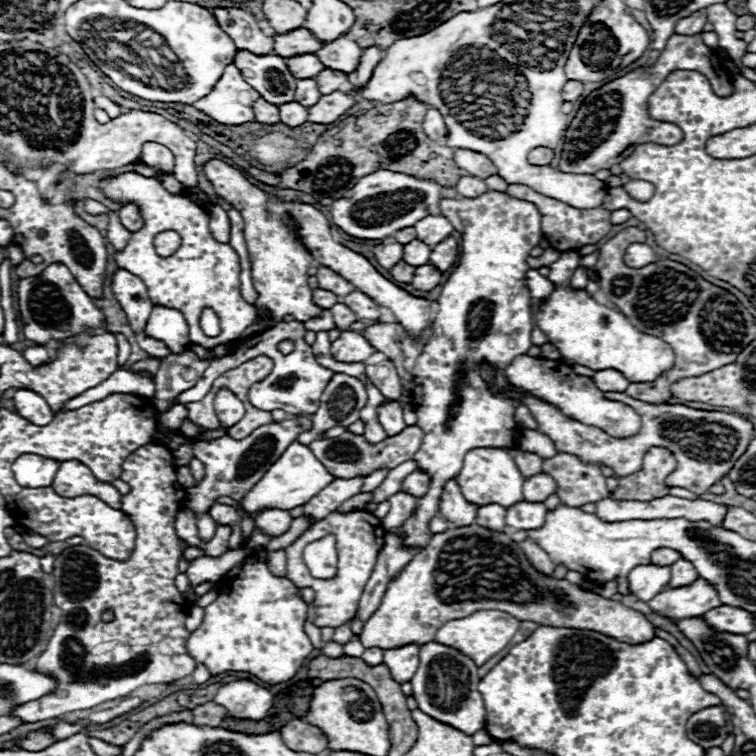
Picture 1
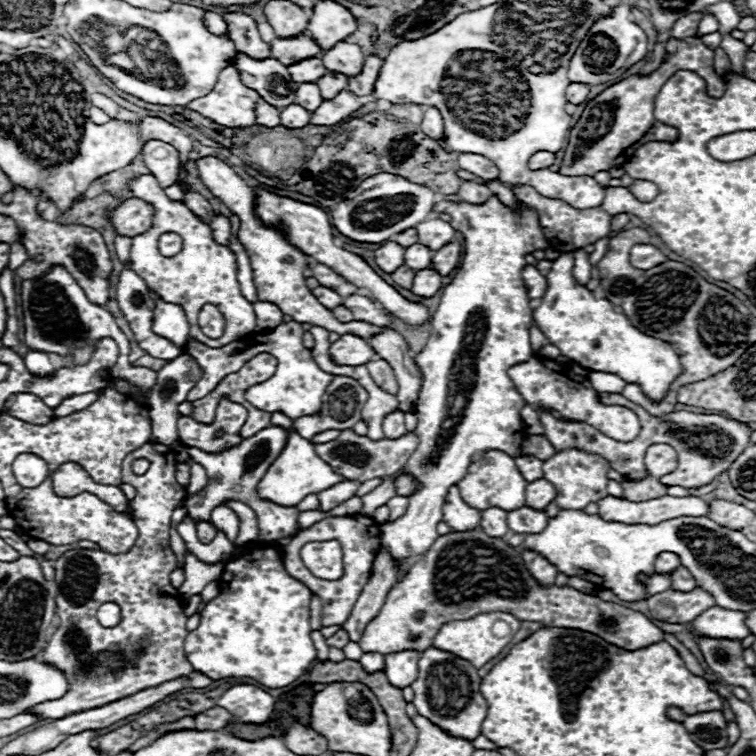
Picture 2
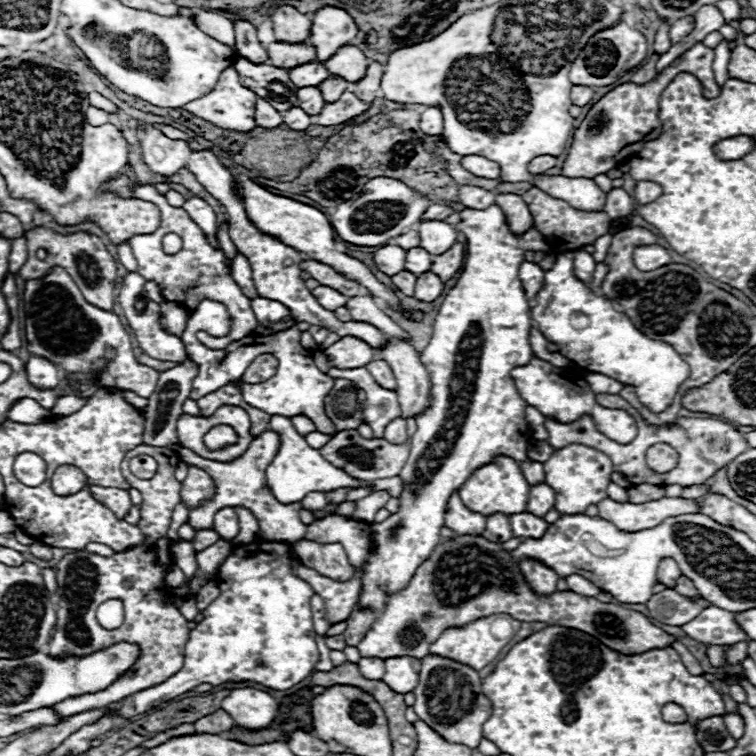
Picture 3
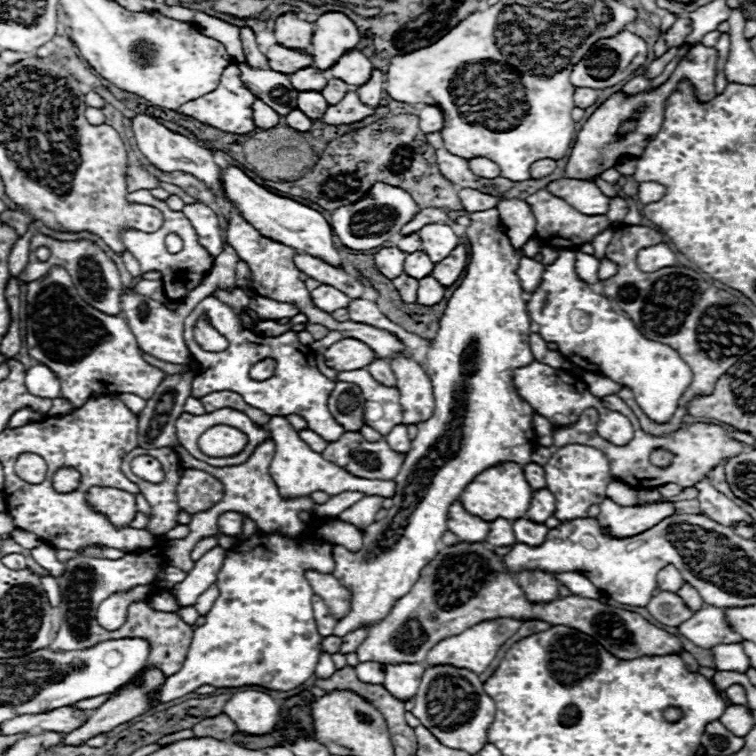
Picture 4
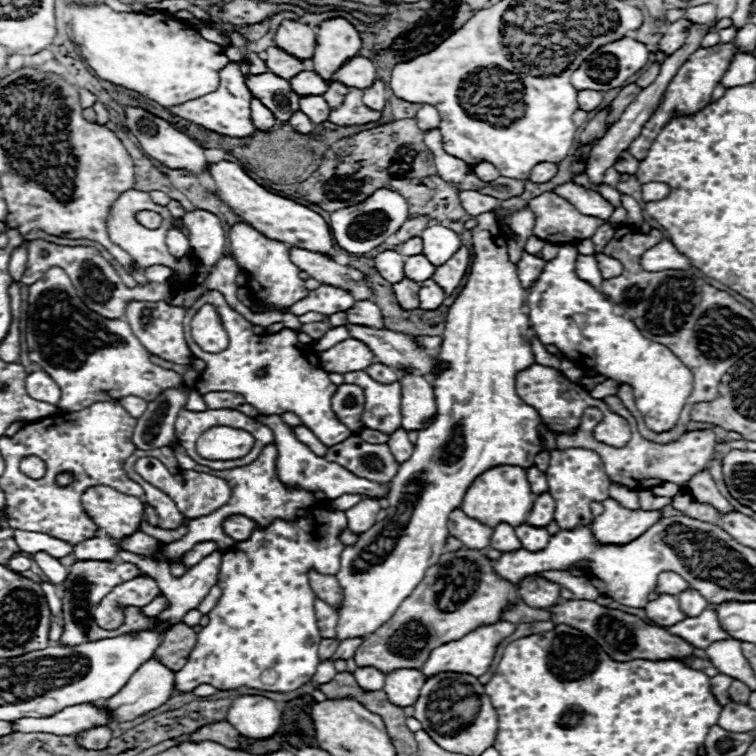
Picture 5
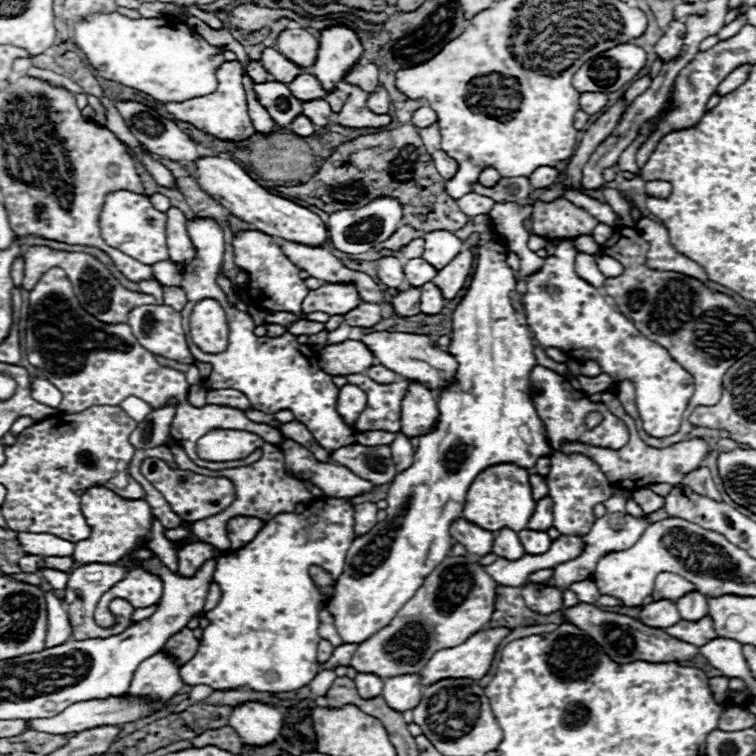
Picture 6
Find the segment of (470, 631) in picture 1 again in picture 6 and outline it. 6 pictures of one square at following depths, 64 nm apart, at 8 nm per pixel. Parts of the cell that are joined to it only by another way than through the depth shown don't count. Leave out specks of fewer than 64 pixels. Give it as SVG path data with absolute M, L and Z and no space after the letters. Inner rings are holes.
M492 628L492 630L480 630L476 634L472 634L466 642L462 642L460 646L454 648L446 648L446 650L438 650L430 662L426 664L426 668L420 672L422 676L422 684L434 684L434 680L444 680L444 678L470 678L470 680L480 680L482 676L486 676L486 672L490 670L496 646L502 642L502 638L508 636L508 628Z

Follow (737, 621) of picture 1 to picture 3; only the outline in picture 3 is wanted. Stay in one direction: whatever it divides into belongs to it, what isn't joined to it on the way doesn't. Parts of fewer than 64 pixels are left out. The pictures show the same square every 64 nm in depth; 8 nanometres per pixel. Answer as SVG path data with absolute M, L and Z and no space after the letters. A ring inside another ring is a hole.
M708 606L694 620L686 622L682 630L700 644L736 644L746 642L746 634L734 620L734 612Z

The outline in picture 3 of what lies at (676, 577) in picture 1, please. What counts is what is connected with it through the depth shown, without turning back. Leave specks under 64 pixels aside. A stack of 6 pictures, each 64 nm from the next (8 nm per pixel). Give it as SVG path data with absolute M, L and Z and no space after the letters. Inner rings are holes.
M684 576L678 578L678 584L676 584L674 590L676 592L682 592L682 596L690 596L692 600L694 600L694 596L698 596L698 590L694 588L694 584L688 578L684 578Z

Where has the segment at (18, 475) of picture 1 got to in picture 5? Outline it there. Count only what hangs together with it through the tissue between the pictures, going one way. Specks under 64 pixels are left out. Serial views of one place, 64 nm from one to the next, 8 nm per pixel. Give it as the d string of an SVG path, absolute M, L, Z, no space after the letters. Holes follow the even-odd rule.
M36 456L24 458L24 460L22 460L22 472L28 474L30 478L42 478L42 476L44 476L44 464L42 464L42 460L36 458Z

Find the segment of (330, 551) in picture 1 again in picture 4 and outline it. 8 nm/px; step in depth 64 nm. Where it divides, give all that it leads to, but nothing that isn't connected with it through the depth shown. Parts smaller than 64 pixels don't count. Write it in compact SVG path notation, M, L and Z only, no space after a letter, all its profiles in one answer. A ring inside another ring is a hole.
M496 208L472 212L470 220L472 224L466 230L466 236L470 238L470 262L462 284L454 290L446 304L446 310L440 318L438 336L432 340L424 360L424 370L432 382L436 398L434 414L426 422L418 424L418 436L412 440L410 454L402 464L402 472L398 472L394 478L394 506L388 510L386 518L364 530L364 542L358 552L350 552L344 546L334 548L336 570L332 576L352 592L350 612L338 620L334 636L346 636L346 632L354 632L354 628L372 628L386 614L390 614L390 608L394 608L394 604L406 596L406 592L410 592L410 588L418 582L422 568L438 554L438 542L448 530L446 520L450 504L460 500L466 484L470 484L478 472L500 462L532 462L530 456L536 448L536 434L532 428L534 408L518 396L512 382L512 370L528 366L534 360L528 344L530 316L526 312L524 290L516 274L522 252L514 252L508 236L504 234L504 226Z

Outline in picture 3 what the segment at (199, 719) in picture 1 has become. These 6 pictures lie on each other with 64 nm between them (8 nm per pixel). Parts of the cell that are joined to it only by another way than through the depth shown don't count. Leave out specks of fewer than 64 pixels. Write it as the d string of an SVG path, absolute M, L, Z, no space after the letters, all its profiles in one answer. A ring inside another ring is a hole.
M218 710L210 716L200 718L194 724L194 730L196 730L196 734L222 734L222 732L228 732L232 726L234 726L232 716L224 710Z

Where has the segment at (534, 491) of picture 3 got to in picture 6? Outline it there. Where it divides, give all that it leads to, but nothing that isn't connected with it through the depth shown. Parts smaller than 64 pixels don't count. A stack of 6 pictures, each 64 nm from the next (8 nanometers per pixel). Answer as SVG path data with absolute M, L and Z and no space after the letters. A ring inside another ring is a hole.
M546 496L546 498L542 498L542 500L536 502L534 514L528 520L528 528L530 530L536 530L536 532L546 532L548 528L552 528L552 522L554 522L554 516L552 516L552 500Z

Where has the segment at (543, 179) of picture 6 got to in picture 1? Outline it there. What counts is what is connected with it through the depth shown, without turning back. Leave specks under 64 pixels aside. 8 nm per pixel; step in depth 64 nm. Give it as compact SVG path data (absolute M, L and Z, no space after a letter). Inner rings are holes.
M534 148L528 154L528 162L534 166L546 166L552 162L552 158L554 158L554 150L550 150L550 148Z

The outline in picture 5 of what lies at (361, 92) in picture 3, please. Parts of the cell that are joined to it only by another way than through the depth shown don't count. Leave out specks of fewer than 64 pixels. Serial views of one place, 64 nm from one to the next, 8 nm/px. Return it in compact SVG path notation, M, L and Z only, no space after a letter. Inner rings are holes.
M376 80L370 88L364 90L364 104L372 110L382 112L386 106L386 84L382 80Z

